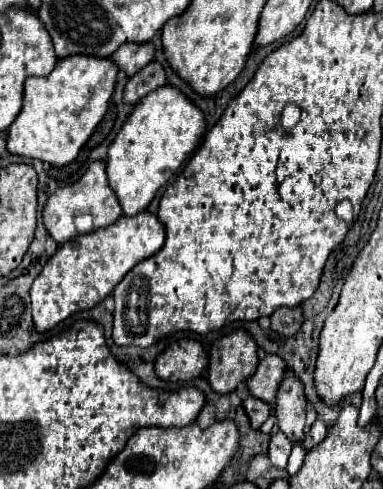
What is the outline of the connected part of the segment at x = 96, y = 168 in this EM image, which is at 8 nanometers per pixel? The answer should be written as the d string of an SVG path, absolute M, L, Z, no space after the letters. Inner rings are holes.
M96 160L90 164L90 168L86 170L86 174L76 182L76 184L68 184L58 188L46 202L44 206L44 226L48 230L48 234L58 242L64 244L70 238L78 236L78 230L74 226L74 216L90 212L94 216L94 228L104 228L114 224L120 216L122 216L122 208L118 204L116 194L112 192L110 184L108 184L108 176L106 176L106 164L104 160Z

